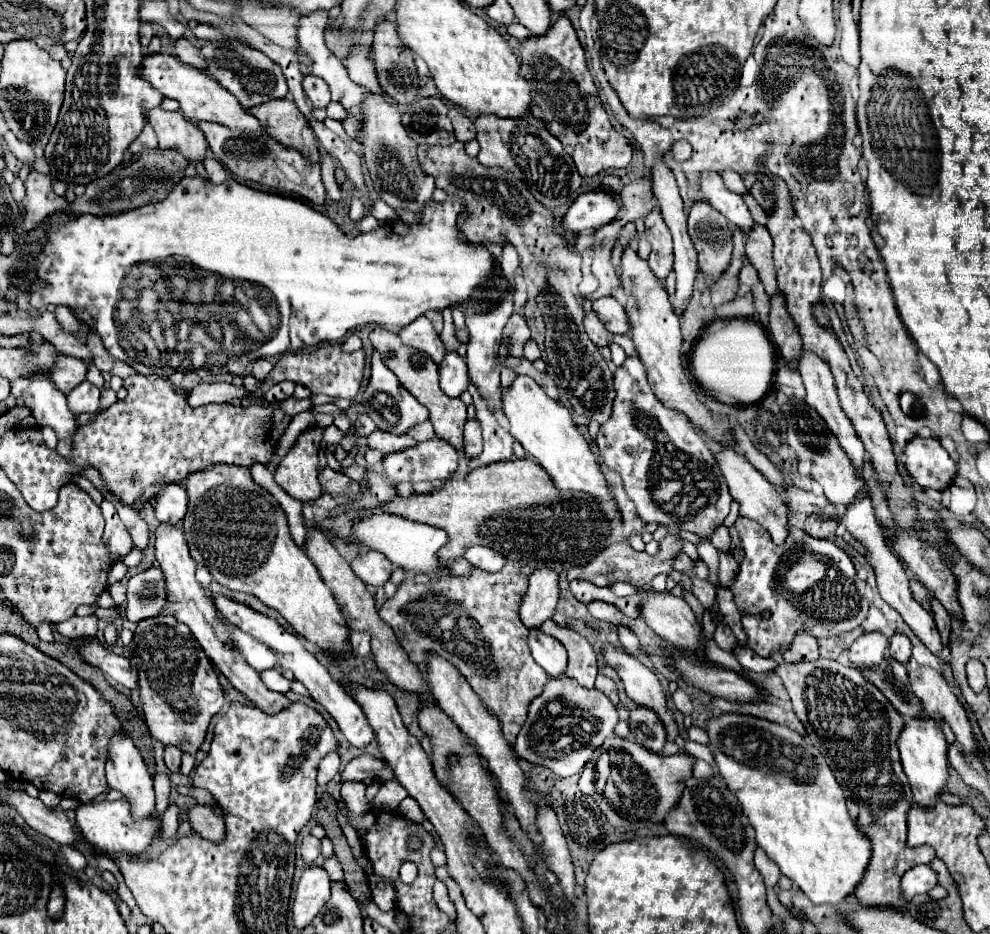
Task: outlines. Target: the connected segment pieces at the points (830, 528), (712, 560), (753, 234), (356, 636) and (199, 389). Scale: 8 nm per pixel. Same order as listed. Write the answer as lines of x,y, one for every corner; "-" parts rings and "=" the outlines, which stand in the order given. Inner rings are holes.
810,515
810,517
806,519
804,531
810,533
812,537
824,539
824,537
828,537
828,535
834,535
834,533
836,533
836,527
838,527
838,521
832,519
832,517
830,517
830,519
824,519
824,517
820,517
820,515
=
702,537
702,539
700,539
700,543
696,545
696,549
698,549
700,559
704,559
707,566
710,567
708,582
718,587
719,553
716,547
710,543
710,539
704,539
704,537
=
756,223
756,227
746,235
746,255
752,261
752,265
758,269
766,295
774,295
778,287
776,287
776,271
772,263
772,239
766,227
=
352,631
350,633
350,643
352,643
352,649
358,657
368,657
370,655
370,637
366,633
=
200,381
192,391
188,391
186,399
190,407
202,407
208,403
226,403
232,399
242,399
248,391
234,387
232,383
218,381
218,383
206,383

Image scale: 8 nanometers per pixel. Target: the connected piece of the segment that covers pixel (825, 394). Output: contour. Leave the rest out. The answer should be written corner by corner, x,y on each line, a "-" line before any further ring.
802,351
802,355
800,355
800,359
798,359
798,371
800,371
800,375
802,375
802,381
804,381
804,387
806,387
806,403
812,407
812,409
816,409
818,413
820,413
820,417
826,421
826,425
828,425
828,429
836,435
836,439
838,439
838,443
840,443
840,447
844,447
844,453
848,455
848,459
850,459
850,463
852,463
852,467
854,467
854,471
856,471
856,475
860,475
862,477
862,465
864,465
864,461
866,461
866,457
868,457
868,453
864,451
864,443
860,441
860,437
856,435
856,431
854,431
854,427
852,427
852,423
848,421
848,417
844,415
844,411
842,411
842,407
840,407
840,403
838,403
838,395
836,395
836,385
834,385
834,379
832,379
832,373
830,373
830,367
816,355
816,353
810,353
810,351

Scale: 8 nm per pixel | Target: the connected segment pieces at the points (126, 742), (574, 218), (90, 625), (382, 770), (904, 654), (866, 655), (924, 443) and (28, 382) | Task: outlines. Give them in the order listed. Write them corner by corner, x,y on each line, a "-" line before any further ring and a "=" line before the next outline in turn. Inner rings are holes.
116,731
110,737
108,745
108,761
106,761
106,779
110,789
116,789
124,793
124,797
132,805
132,815
134,819
142,819
154,813
154,789
152,789
152,777
144,765
144,759
140,751
134,747
132,739
124,731
=
606,191
582,193
572,203
568,213
562,217
560,225
564,231
572,231
572,233
598,229
606,223
612,223
616,219
618,209
620,209
620,203
612,193
606,193
=
74,615
72,619
62,621
56,629
62,635
70,635
70,637
96,635
98,633
98,617
96,615
90,615
90,617
78,617
78,615
=
372,755
354,757
342,771
342,781
366,781
366,779
394,779
384,759
=
894,635
892,639
890,639
890,647
888,647
888,653
890,653
890,657
894,657
898,663
902,663
902,665
906,665
908,663
908,659
910,659
910,639
906,637
906,635
=
864,633
860,639
856,639
848,651
848,663
850,667
864,671
870,667
876,667
884,661
884,651
888,647
888,639
880,633
=
914,437
904,447
906,471
922,487
946,489
956,477
956,463
938,439
=
22,377
12,383
12,395
14,399
22,399
26,407
32,409
32,415
40,427
52,427
56,437
72,439
76,437
76,431
80,429
80,423
76,415
70,413
66,407
66,395
62,391
56,391
54,383
46,377

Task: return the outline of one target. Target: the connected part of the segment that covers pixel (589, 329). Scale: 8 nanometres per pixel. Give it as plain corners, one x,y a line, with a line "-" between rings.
586,313
584,315
584,331
596,345
608,345
608,331
600,323
596,313

